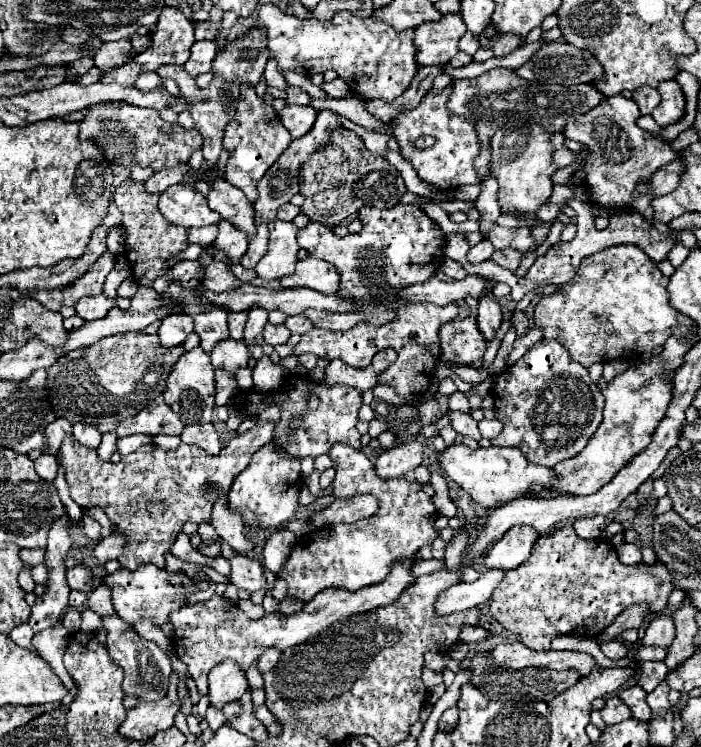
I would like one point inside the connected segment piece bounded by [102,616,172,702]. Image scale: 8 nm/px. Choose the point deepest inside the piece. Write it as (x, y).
(146, 667)

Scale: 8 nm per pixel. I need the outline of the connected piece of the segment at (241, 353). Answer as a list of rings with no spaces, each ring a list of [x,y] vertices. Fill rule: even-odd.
[[[228,336],[220,344],[216,344],[210,358],[212,358],[214,368],[224,368],[224,370],[234,374],[240,366],[248,364],[250,352],[248,352],[244,340],[234,340]]]

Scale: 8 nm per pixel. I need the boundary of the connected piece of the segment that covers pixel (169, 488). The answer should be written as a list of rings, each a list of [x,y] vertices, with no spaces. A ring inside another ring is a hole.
[[[274,422],[256,424],[246,434],[234,436],[216,456],[188,444],[180,444],[174,450],[144,444],[136,452],[122,456],[118,464],[100,460],[96,450],[68,436],[60,446],[60,460],[66,468],[72,500],[82,508],[102,508],[118,528],[116,534],[124,536],[126,546],[118,558],[120,564],[128,570],[136,570],[142,564],[156,564],[166,570],[166,554],[182,532],[182,526],[186,522],[212,522],[212,502],[206,500],[204,488],[216,488],[228,498],[232,480],[250,464],[254,452],[272,440],[272,434]]]

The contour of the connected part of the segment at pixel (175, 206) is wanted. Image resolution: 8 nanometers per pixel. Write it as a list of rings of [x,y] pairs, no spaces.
[[[174,184],[160,194],[160,212],[170,224],[184,228],[218,224],[222,218],[208,208],[206,198],[190,184]]]

